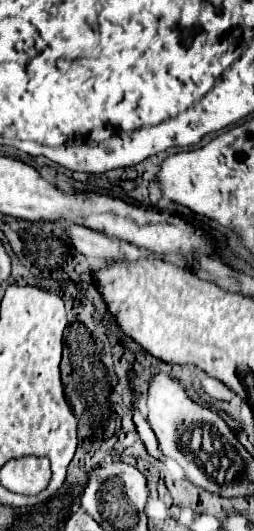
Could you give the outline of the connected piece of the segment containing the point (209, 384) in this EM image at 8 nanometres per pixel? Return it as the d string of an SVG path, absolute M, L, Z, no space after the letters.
M204 375L202 377L202 387L208 395L212 395L214 399L220 399L220 401L230 401L234 397L234 391L224 387L224 383L220 383L218 379L210 377L210 375Z

